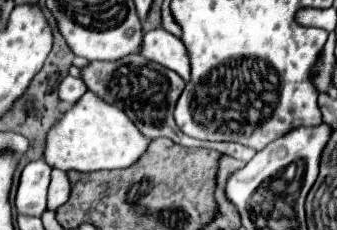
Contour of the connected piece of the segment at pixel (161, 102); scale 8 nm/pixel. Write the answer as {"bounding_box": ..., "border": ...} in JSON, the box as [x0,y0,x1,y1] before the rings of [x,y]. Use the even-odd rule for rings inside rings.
{"bounding_box":[83,56,257,162],"border":[[[129,56],[129,58],[121,58],[117,62],[91,62],[89,66],[83,68],[83,82],[87,84],[87,88],[91,92],[95,92],[97,96],[105,98],[107,102],[117,104],[121,110],[125,110],[125,114],[135,122],[135,126],[147,136],[147,138],[171,138],[173,142],[181,144],[181,146],[201,146],[201,148],[215,148],[227,156],[233,156],[237,160],[249,162],[249,158],[253,158],[257,152],[253,148],[247,148],[243,144],[233,144],[233,142],[209,142],[209,140],[195,140],[189,138],[187,134],[183,134],[179,130],[179,126],[175,124],[173,118],[173,110],[175,104],[185,88],[185,82],[181,80],[179,74],[175,74],[173,70],[157,64],[157,62],[149,62],[143,56]]]}

